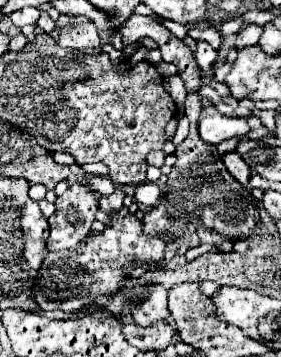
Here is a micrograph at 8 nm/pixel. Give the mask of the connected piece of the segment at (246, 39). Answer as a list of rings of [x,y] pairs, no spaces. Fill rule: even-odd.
[[[257,24],[245,26],[245,28],[237,34],[237,44],[235,44],[237,50],[247,48],[247,46],[255,46],[255,44],[259,42],[261,34],[263,34],[263,26],[257,26]]]

